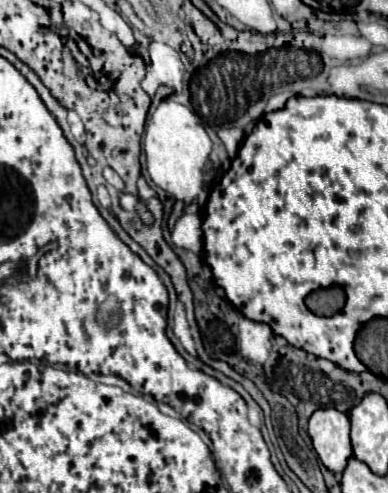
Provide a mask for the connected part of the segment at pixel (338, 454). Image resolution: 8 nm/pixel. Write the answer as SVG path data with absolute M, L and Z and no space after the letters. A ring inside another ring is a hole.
M333 408L315 410L309 418L307 430L313 440L313 448L331 472L343 472L349 458L353 456L349 424L349 416Z

